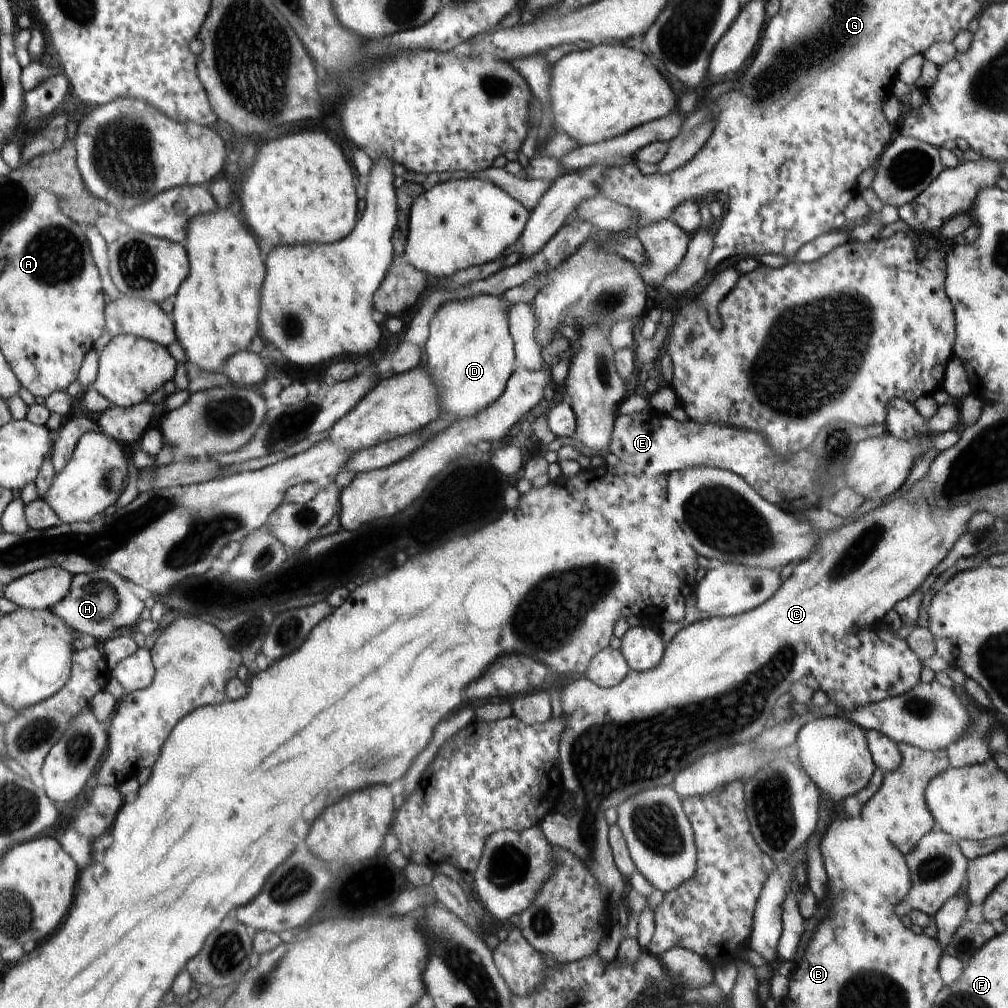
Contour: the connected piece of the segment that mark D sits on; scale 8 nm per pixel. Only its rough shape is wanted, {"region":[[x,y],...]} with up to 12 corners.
{"region":[[503,296],[439,305],[426,366],[440,416],[496,402],[517,359]]}

